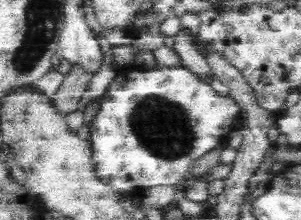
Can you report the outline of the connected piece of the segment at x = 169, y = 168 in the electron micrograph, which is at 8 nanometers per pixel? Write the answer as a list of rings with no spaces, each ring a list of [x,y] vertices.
[[[157,64],[134,72],[121,68],[96,101],[98,111],[82,131],[86,134],[93,155],[95,175],[122,195],[127,193],[131,196],[141,196],[144,190],[156,185],[183,182],[182,177],[193,161],[224,142],[234,129],[235,120],[240,118],[241,111],[238,102],[230,96],[220,96],[210,84],[202,82],[183,65],[169,67]]]

